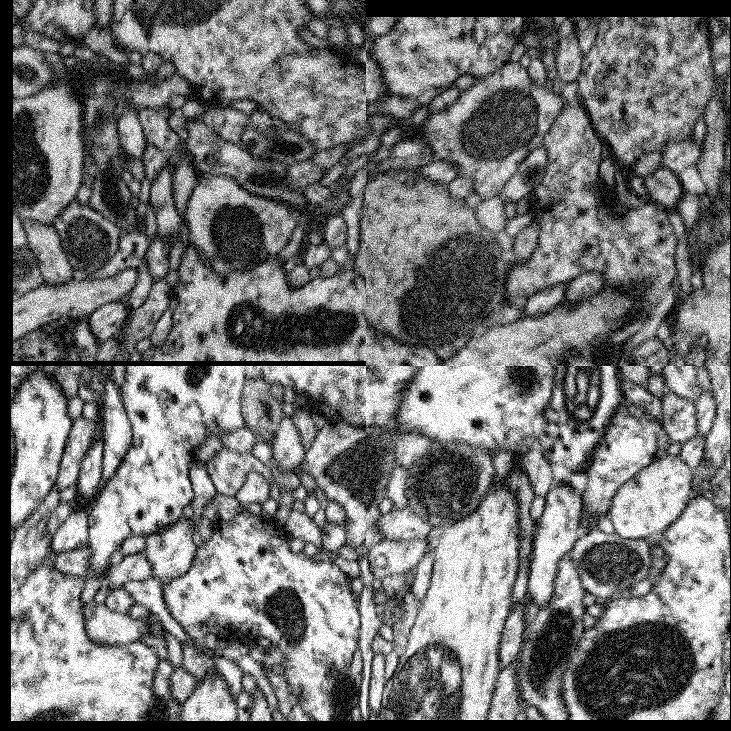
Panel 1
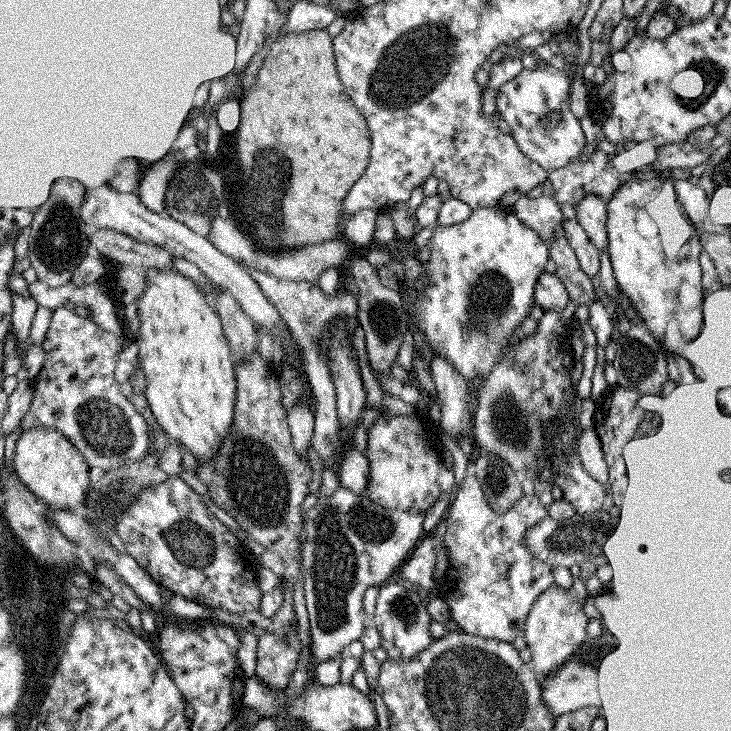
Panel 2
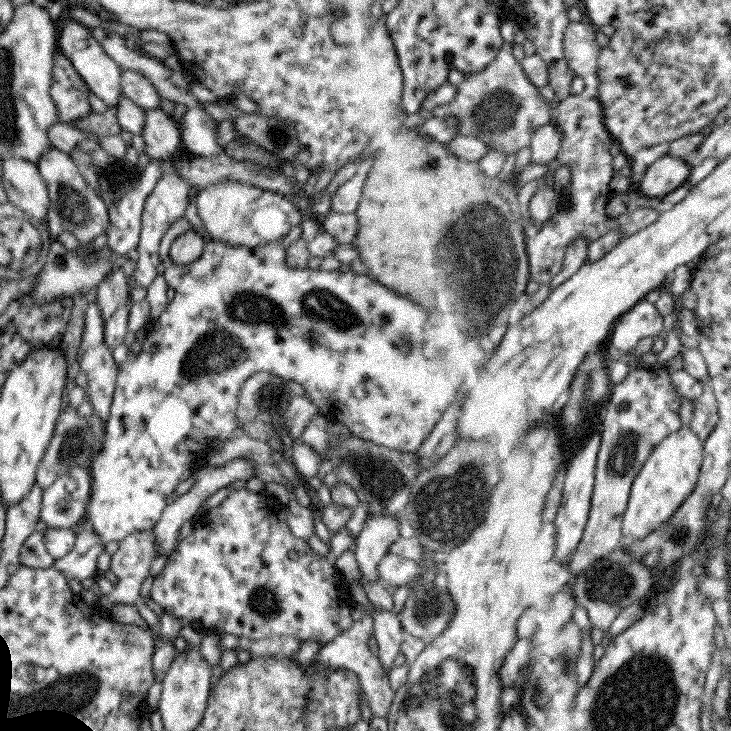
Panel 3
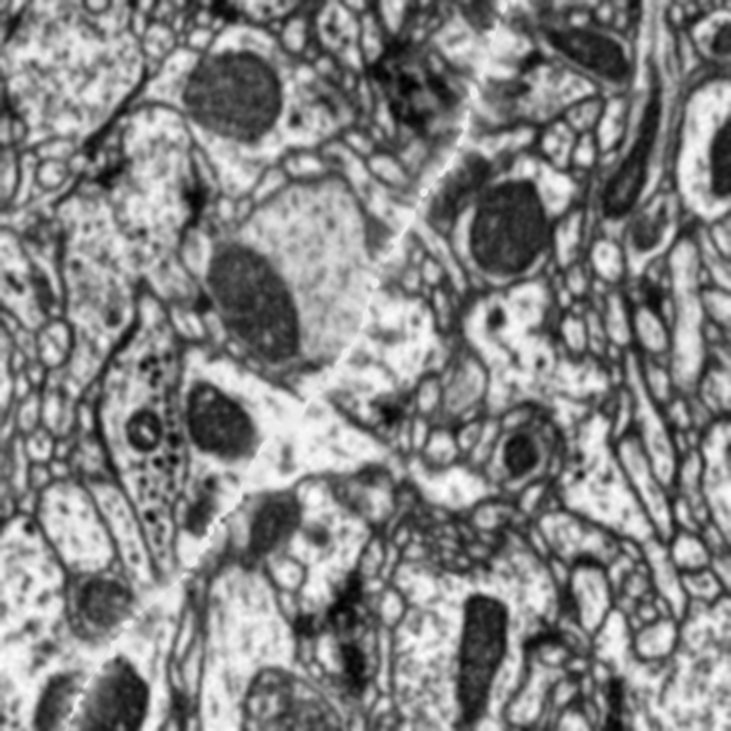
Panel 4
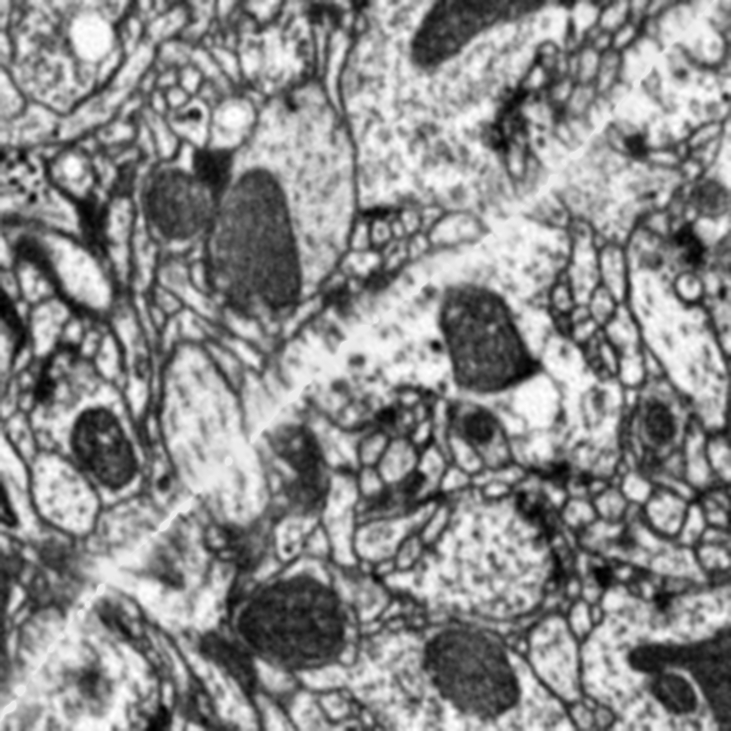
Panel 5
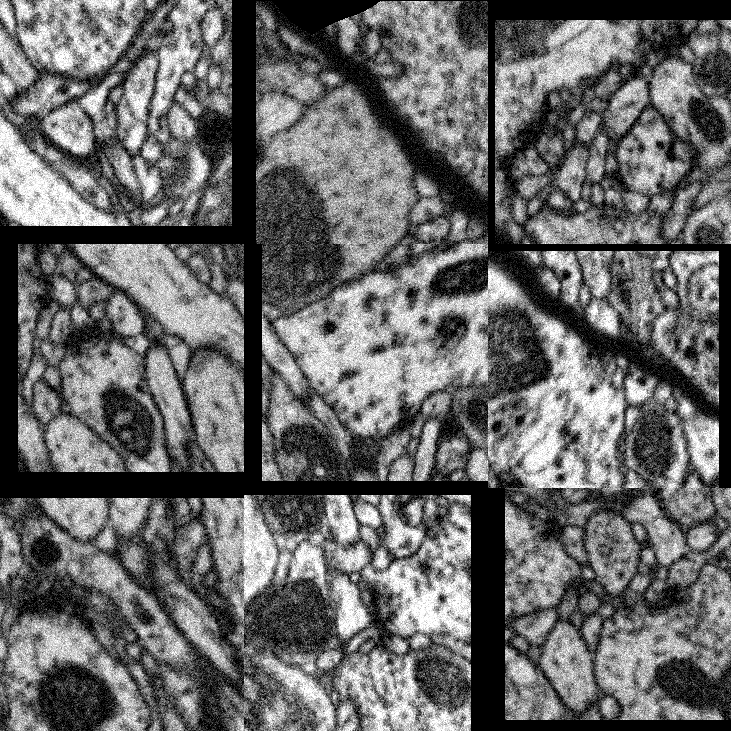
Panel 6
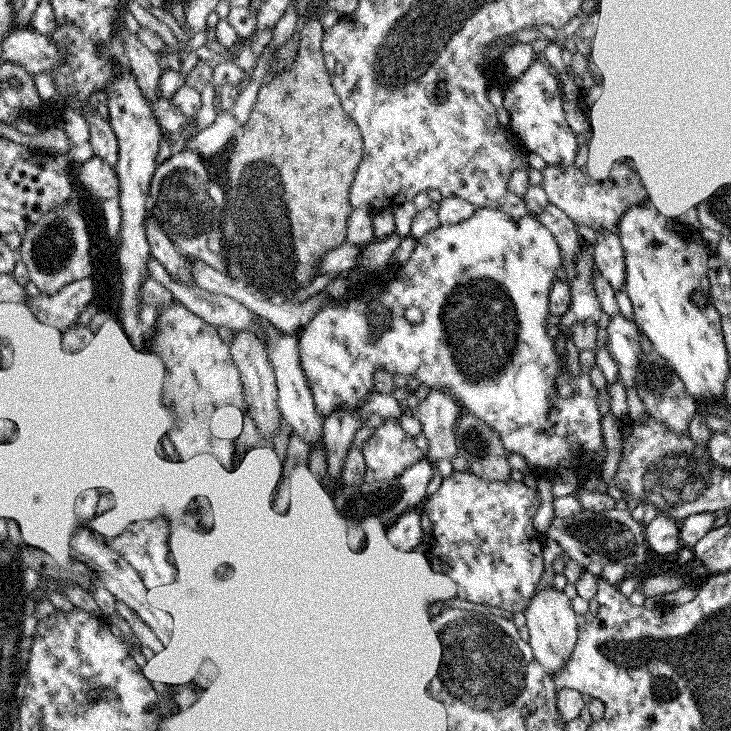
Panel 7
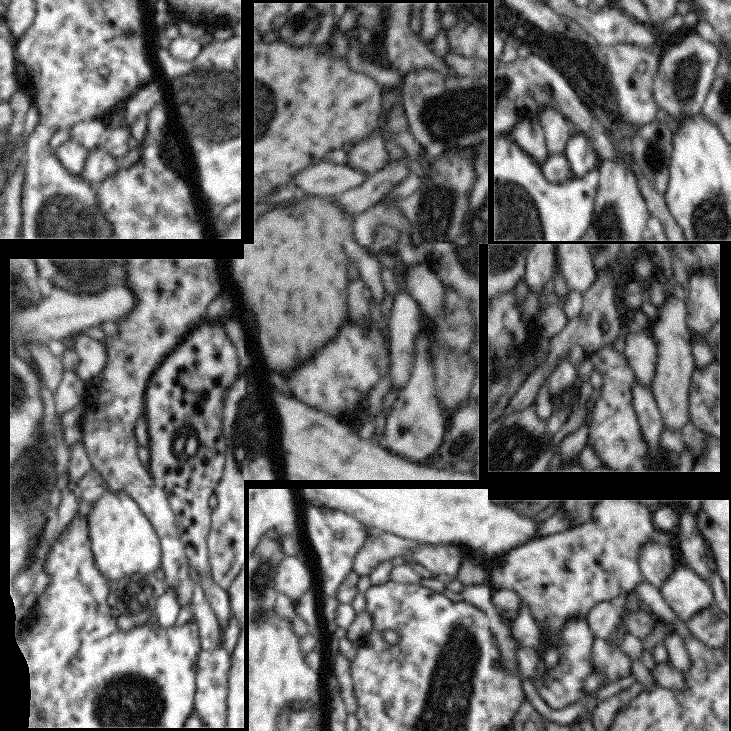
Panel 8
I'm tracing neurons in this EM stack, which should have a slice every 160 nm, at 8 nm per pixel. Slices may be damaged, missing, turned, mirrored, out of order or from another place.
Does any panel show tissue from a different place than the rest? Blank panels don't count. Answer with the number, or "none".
none

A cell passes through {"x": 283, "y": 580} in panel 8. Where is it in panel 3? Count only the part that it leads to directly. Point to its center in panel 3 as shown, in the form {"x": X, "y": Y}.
{"x": 394, "y": 569}

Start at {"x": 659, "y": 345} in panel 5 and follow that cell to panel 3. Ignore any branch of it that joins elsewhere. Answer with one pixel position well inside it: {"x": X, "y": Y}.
{"x": 23, "y": 421}

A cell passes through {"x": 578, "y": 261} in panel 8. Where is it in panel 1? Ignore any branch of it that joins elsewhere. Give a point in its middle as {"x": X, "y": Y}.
{"x": 75, "y": 300}

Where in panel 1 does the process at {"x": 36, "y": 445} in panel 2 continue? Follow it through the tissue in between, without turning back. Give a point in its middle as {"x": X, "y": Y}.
{"x": 646, "y": 504}

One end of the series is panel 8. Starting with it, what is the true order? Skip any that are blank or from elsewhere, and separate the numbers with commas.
8, 4, 1, 3, 6, 5, 7, 2

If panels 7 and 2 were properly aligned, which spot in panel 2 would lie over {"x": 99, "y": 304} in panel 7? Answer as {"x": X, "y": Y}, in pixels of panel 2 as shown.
{"x": 96, "y": 300}

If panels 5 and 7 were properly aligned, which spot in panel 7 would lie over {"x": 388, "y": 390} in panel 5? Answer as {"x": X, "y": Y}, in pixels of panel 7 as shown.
{"x": 375, "y": 392}

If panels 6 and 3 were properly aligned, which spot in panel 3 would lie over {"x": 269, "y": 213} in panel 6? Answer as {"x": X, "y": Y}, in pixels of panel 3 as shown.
{"x": 482, "y": 228}

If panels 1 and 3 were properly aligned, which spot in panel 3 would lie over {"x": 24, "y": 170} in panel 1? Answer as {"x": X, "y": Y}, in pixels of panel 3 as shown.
{"x": 2, "y": 133}

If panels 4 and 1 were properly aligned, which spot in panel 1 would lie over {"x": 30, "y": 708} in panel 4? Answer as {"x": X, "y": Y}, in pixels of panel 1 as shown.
{"x": 694, "y": 660}

